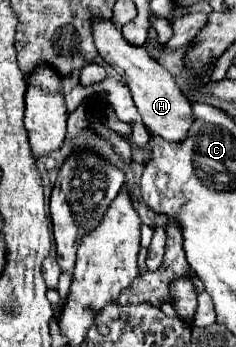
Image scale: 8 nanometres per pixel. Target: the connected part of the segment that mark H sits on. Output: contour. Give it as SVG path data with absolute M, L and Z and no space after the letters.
M93 16L91 18L91 28L93 28L93 40L95 40L99 56L107 64L111 64L117 70L119 76L125 78L127 86L131 88L133 102L135 102L135 106L137 106L147 130L151 134L159 134L161 138L167 138L169 142L181 142L187 136L187 130L189 130L189 126L193 122L193 114L191 114L189 100L185 98L181 88L175 84L173 76L159 62L155 62L147 54L145 48L131 46L123 38L121 30L117 30L111 20Z

